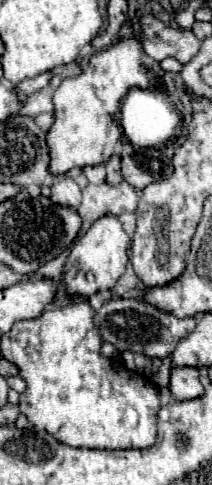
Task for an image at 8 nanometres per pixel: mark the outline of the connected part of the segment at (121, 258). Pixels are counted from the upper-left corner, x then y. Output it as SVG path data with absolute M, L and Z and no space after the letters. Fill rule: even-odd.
M104 216L92 224L92 228L74 242L72 252L64 264L62 280L64 288L70 296L82 296L90 298L92 294L100 290L112 290L118 278L124 274L126 262L128 262L128 234L122 230L122 224L116 216ZM88 276L92 280L88 280Z

